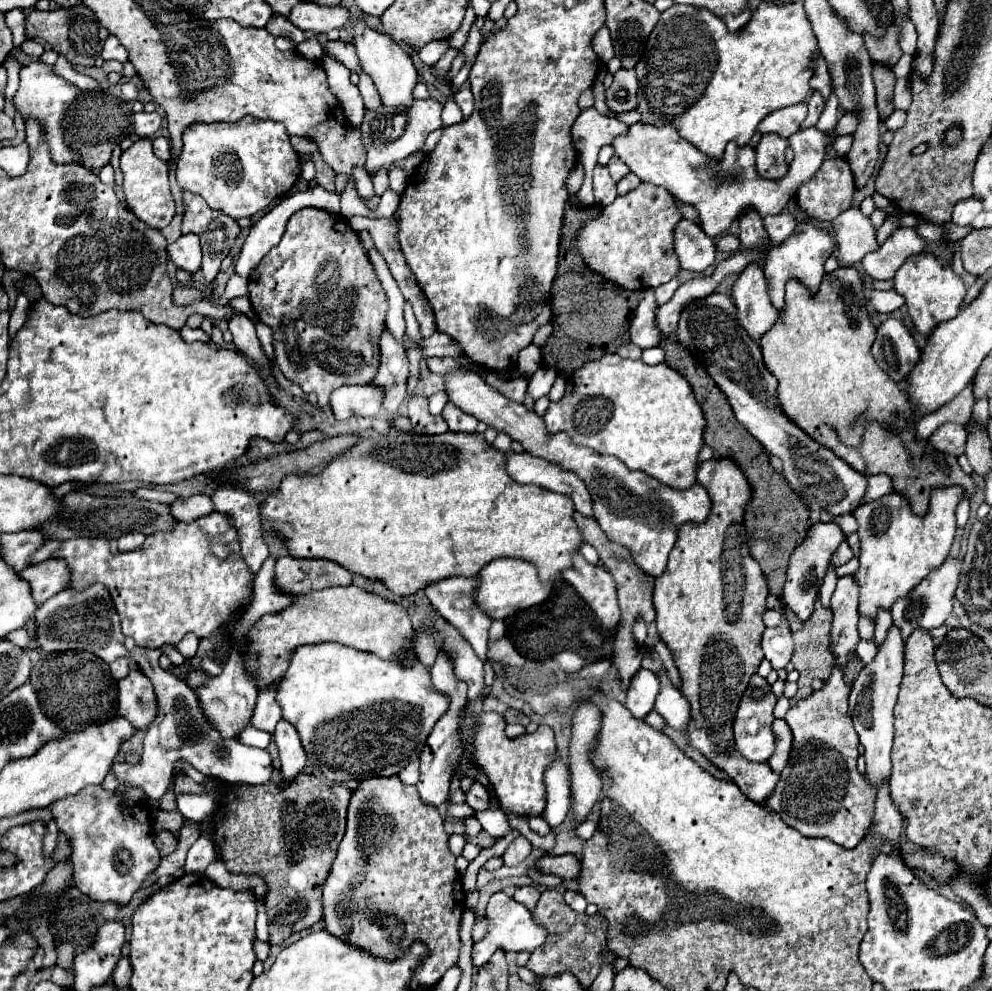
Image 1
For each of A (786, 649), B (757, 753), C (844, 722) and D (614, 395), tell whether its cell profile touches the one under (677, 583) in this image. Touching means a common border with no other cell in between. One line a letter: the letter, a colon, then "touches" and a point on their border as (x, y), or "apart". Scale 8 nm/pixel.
A: touches (761, 645)
B: touches (732, 732)
C: touches (773, 789)
D: touches (695, 472)

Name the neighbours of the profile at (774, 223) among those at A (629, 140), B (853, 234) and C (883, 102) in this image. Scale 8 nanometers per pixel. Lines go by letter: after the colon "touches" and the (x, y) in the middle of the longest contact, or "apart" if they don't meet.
A: touches (773, 214)
B: apart
C: apart

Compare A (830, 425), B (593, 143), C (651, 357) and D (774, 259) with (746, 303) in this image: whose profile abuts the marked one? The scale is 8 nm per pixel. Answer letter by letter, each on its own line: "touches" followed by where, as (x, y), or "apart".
A: touches (770, 328)
B: apart
C: apart
D: touches (767, 289)

